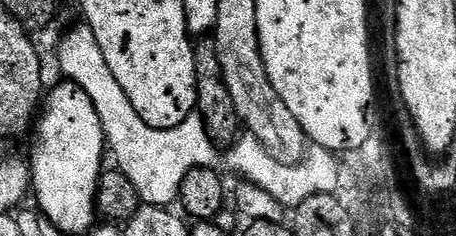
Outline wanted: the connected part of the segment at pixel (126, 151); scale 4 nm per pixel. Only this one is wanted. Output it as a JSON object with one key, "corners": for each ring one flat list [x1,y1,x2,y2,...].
{"corners":[[79,24,75,30,70,30,63,36,62,43,58,46,58,66,62,69,61,77,80,87,88,94,88,100,92,100,92,108,96,108,96,116,100,116,109,153,114,153,114,158,118,161,115,162,117,169,122,170,124,176,128,176,145,205,173,207,179,201,178,193,180,184,184,184,184,176,197,166,215,165,216,148,208,140,208,132,197,112,191,112,180,124,176,124,176,128,167,130,152,128,144,124,140,116,136,116,136,108,132,108,128,96,124,96,124,88,120,88,116,76,112,76,112,68,108,68,108,63,104,61,104,52,100,52,100,44,96,44,96,36,90,26]]}

